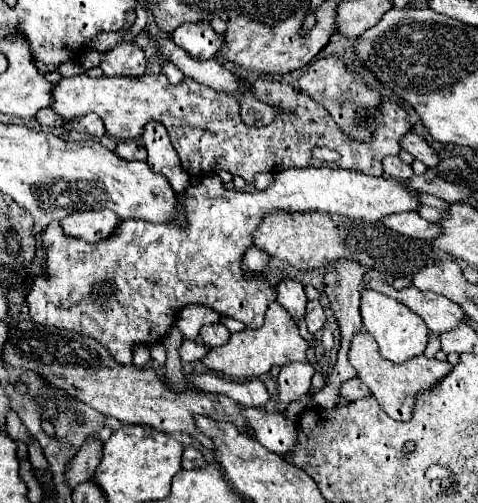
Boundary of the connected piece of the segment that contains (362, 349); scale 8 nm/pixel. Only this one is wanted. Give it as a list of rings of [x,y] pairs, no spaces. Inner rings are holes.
[[[361,331],[359,335],[353,337],[351,351],[349,351],[349,363],[357,369],[359,379],[371,389],[371,393],[375,395],[375,399],[379,401],[383,411],[397,421],[405,421],[409,415],[413,415],[413,407],[415,407],[417,397],[425,391],[431,391],[453,369],[453,365],[449,361],[427,359],[425,355],[413,357],[401,365],[385,361],[379,353],[377,341],[371,335],[367,335],[365,331]]]

